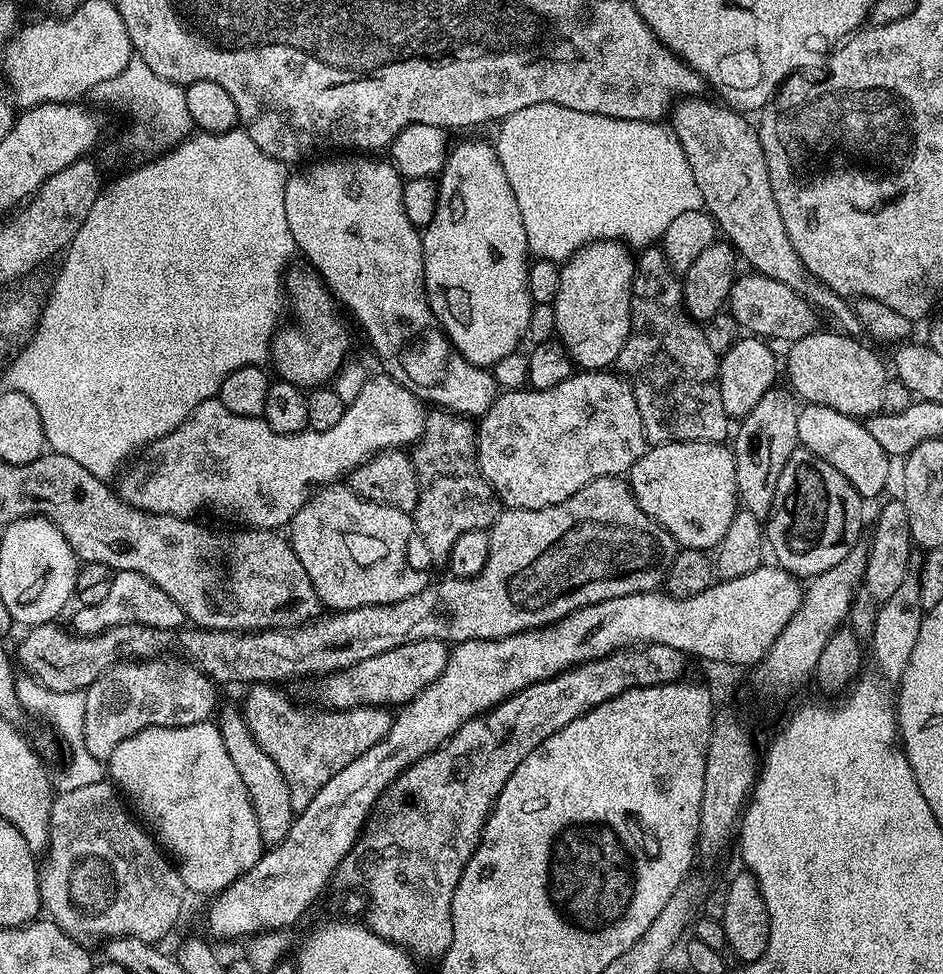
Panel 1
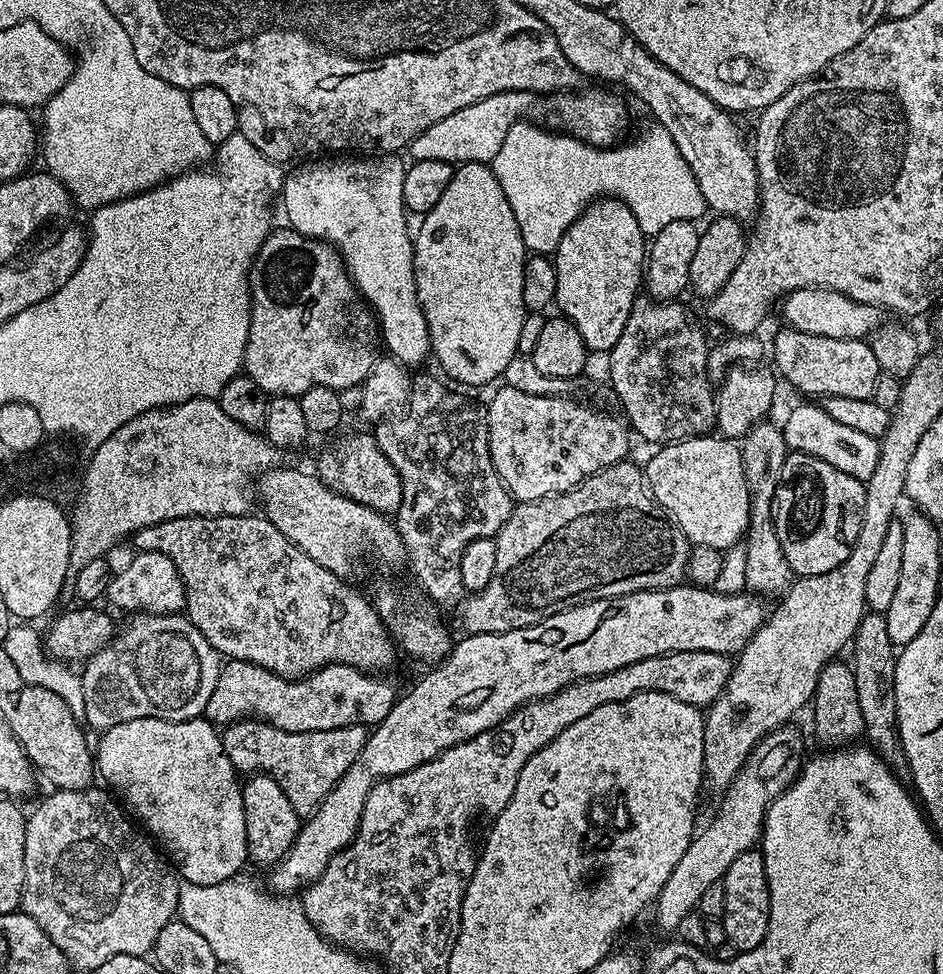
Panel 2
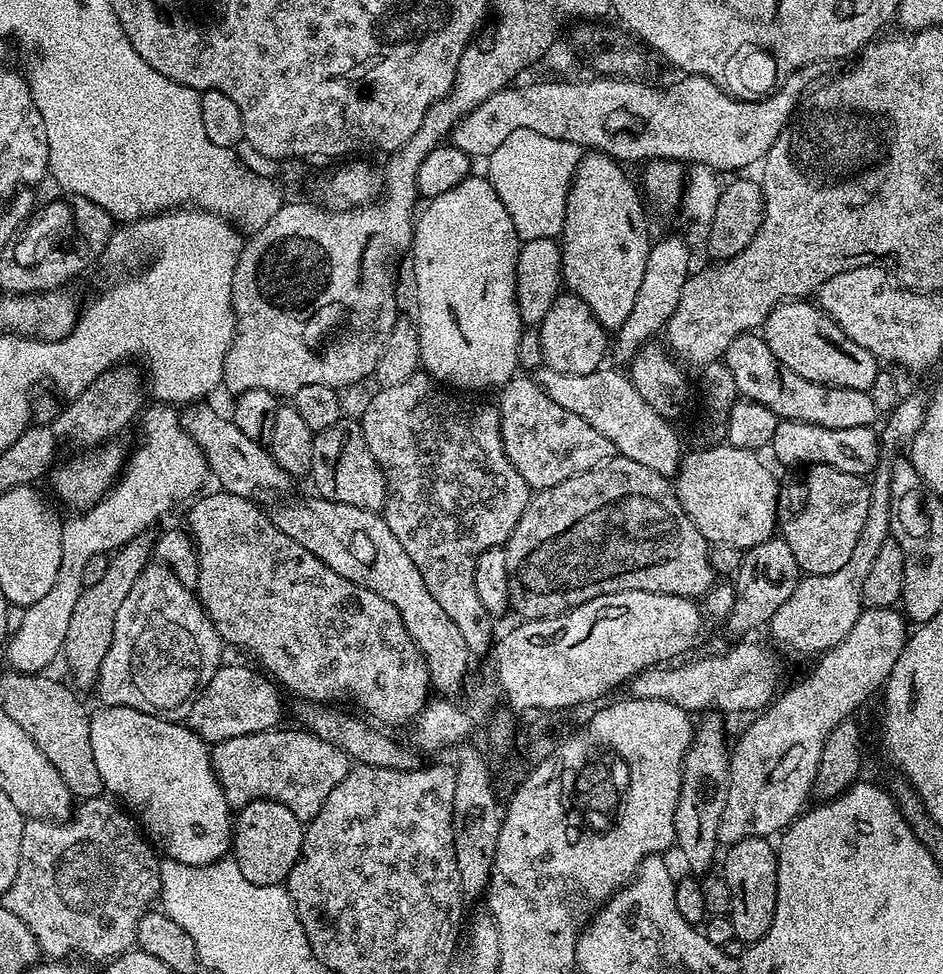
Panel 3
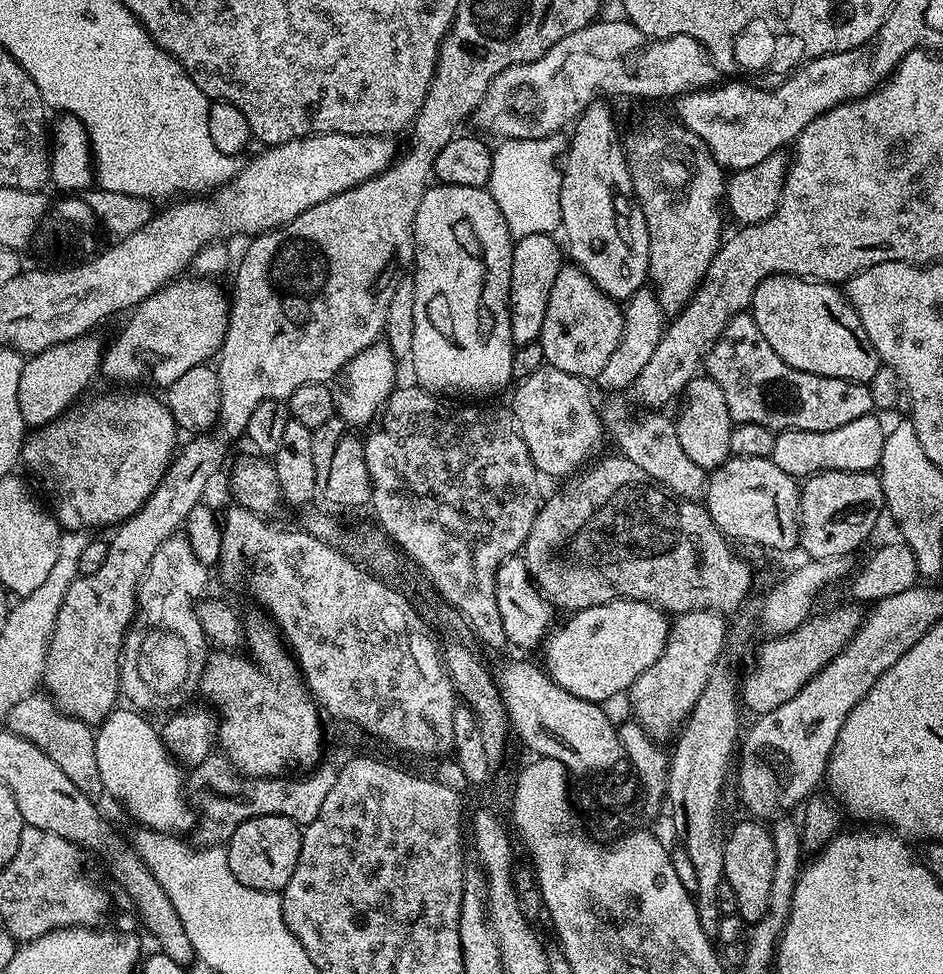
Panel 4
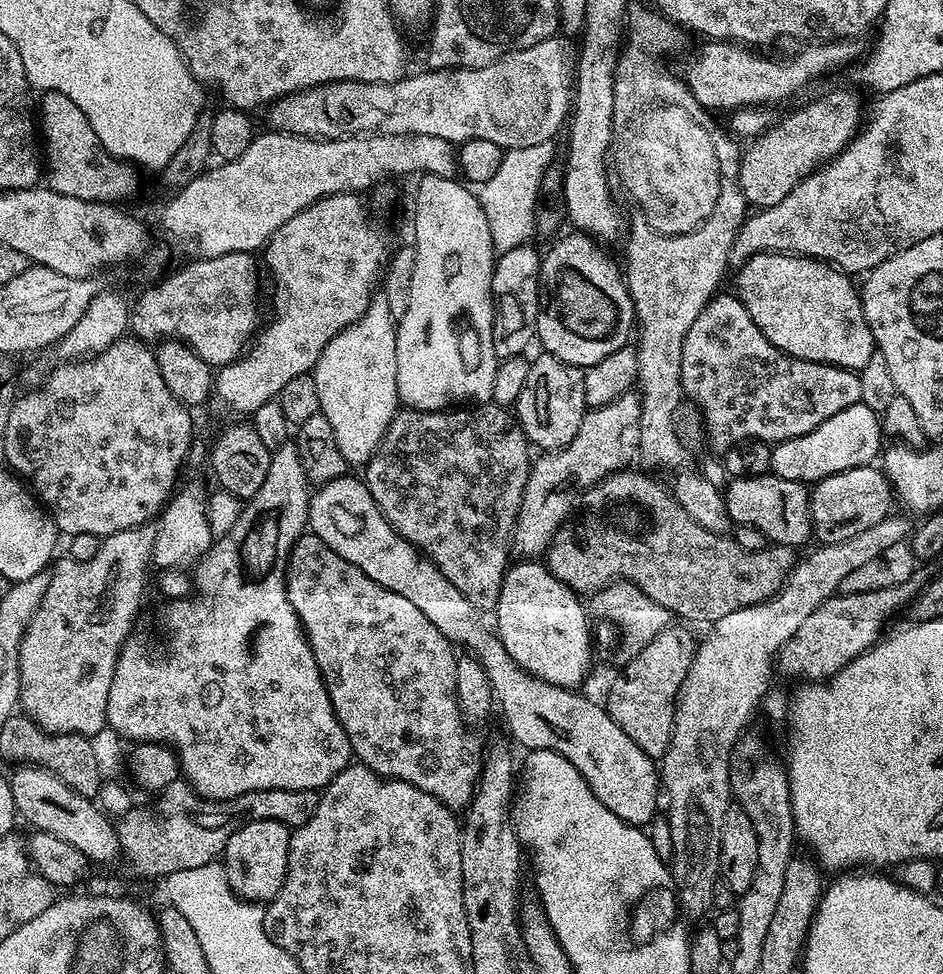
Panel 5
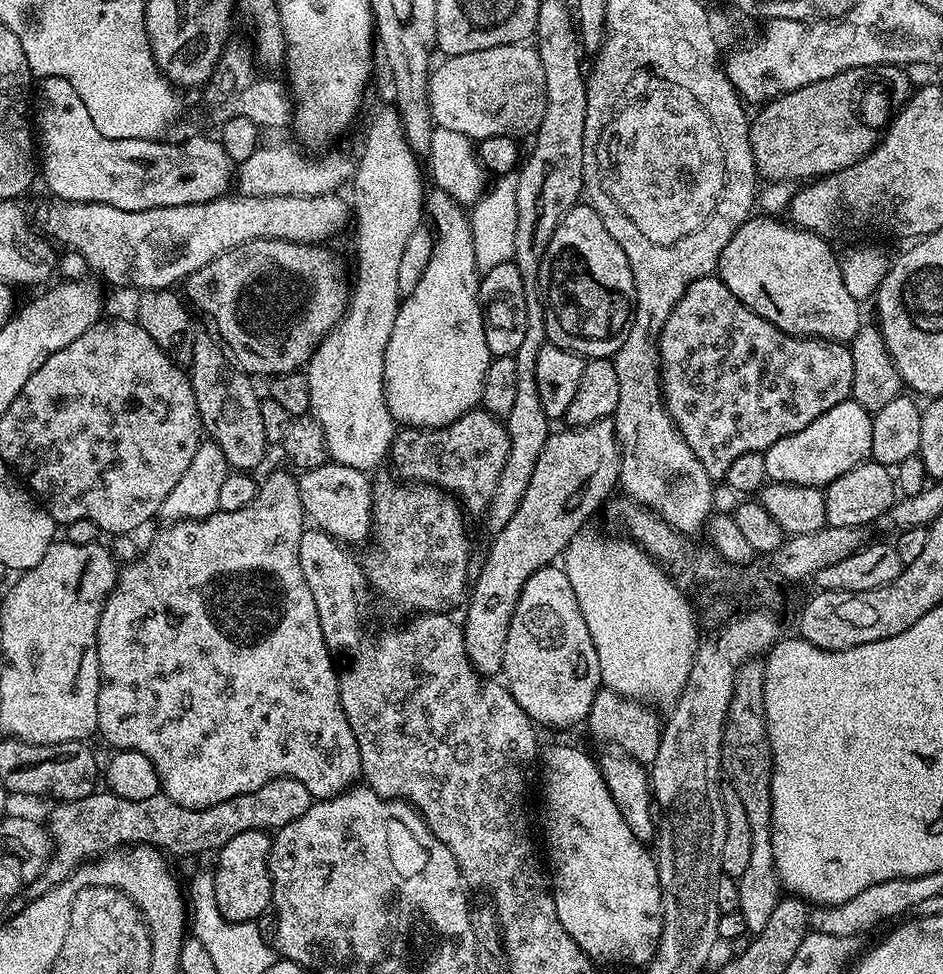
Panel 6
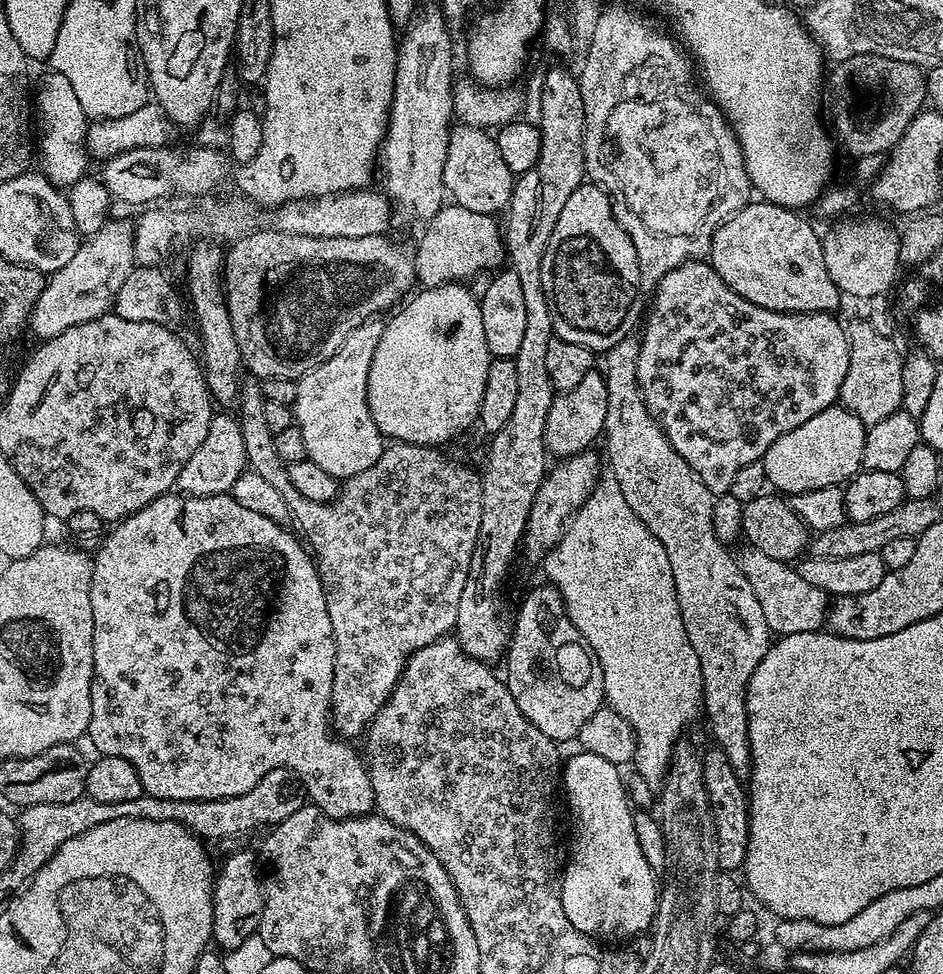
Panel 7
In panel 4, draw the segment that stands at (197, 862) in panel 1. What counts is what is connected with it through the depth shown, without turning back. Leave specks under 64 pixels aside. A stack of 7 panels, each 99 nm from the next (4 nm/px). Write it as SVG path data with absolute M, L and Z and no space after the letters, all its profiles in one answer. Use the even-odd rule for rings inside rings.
M123 706L117 707L95 729L98 774L102 774L102 786L105 793L109 797L112 795L137 820L135 822L137 825L165 834L182 834L180 832L188 832L191 828L193 831L198 816L186 795L186 788L182 783L181 765L177 764L169 754L157 725L152 725L146 717L139 716L144 714L136 712L131 712Z

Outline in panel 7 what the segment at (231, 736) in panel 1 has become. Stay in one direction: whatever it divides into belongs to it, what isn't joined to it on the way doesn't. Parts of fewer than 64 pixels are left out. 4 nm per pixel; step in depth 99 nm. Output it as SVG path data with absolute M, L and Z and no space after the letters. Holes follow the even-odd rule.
M232 852L224 860L224 865L219 865L214 876L212 886L212 938L211 943L225 953L233 952L246 938L257 935L264 913L264 886L261 873L258 871L258 860L255 855L248 852Z

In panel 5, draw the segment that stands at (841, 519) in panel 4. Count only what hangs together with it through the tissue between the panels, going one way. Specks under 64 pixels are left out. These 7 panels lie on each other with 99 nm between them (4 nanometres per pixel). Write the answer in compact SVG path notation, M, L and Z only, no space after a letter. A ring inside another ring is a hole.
M869 466L842 470L842 474L830 474L830 478L822 478L811 485L808 501L810 502L810 518L812 519L812 535L820 544L837 544L846 542L846 538L854 538L854 534L862 534L878 522L882 522L893 511L894 493L892 484L879 467Z

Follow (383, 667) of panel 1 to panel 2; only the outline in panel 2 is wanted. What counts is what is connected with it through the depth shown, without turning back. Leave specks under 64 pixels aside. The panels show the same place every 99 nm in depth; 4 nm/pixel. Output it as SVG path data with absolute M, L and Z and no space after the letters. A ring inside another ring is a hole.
M228 660L220 669L204 716L217 726L255 717L287 732L325 732L355 724L375 726L390 714L398 699L395 686L384 678L349 664L328 664L309 676L289 680L245 660Z

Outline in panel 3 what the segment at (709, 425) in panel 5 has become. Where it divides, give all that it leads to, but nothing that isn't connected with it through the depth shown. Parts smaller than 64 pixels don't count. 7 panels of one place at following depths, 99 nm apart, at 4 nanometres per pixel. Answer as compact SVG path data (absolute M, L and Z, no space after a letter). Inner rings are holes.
M747 332L730 342L722 361L729 367L730 373L734 374L739 395L766 406L766 410L774 410L780 420L810 422L814 426L826 426L830 430L871 428L877 423L875 420L878 419L878 413L867 391L810 382L810 378L794 374L794 370L774 358L763 335L756 332Z

